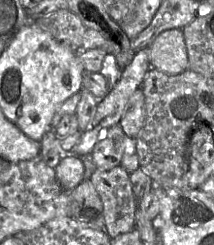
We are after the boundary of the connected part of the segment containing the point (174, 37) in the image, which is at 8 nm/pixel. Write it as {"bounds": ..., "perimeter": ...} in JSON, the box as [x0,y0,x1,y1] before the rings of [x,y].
{"bounds":[148,29,188,75],"perimeter":[[[182,29],[162,32],[148,48],[151,68],[168,75],[177,75],[188,69],[188,55]]]}

